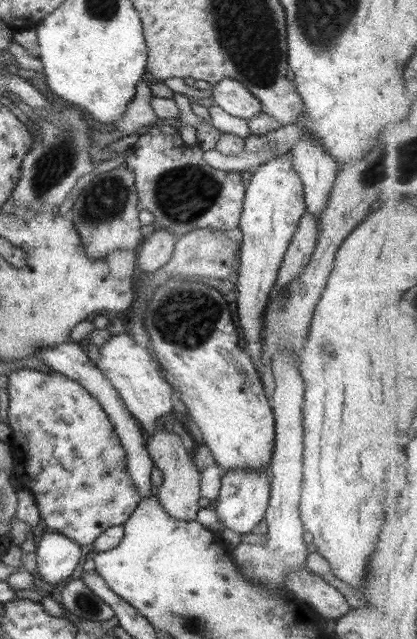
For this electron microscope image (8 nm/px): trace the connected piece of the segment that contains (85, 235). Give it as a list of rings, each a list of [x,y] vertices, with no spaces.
[[[125,165],[91,175],[73,195],[68,218],[79,234],[81,246],[90,259],[103,259],[115,251],[137,251],[143,237],[137,220],[139,205],[133,172]]]

